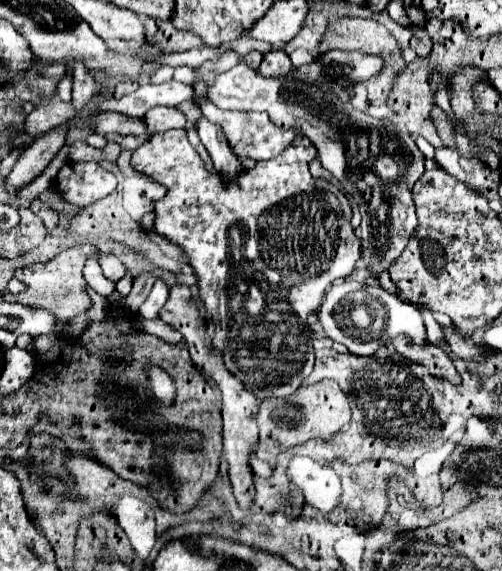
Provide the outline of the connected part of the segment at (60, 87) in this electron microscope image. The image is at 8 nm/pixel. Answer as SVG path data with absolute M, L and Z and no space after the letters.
M68 68L67 71L65 77L58 83L56 92L64 102L71 103L72 74L70 72L71 69Z

